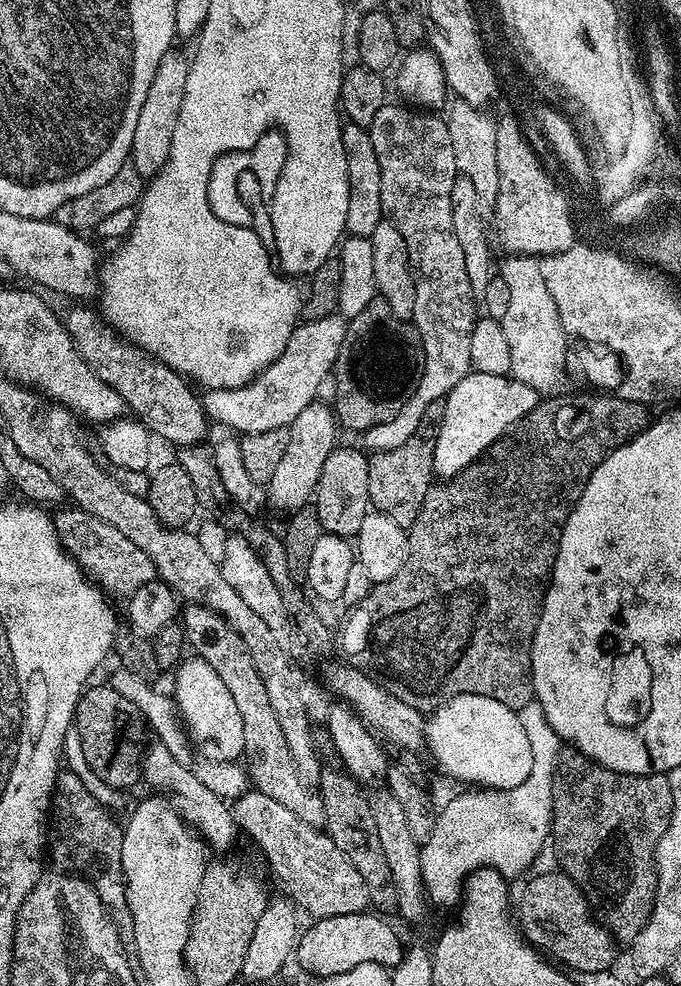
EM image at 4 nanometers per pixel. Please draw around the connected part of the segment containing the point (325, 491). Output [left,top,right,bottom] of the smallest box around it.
[314,446,370,538]

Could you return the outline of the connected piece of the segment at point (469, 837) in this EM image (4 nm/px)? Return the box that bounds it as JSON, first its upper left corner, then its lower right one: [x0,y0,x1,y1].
[420,703,562,905]

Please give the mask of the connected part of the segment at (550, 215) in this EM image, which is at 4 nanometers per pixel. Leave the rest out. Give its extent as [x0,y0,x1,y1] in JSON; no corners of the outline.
[494,115,572,258]

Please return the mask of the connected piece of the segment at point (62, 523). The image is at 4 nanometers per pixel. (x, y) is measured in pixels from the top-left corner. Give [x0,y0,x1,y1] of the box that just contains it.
[54,506,157,598]

